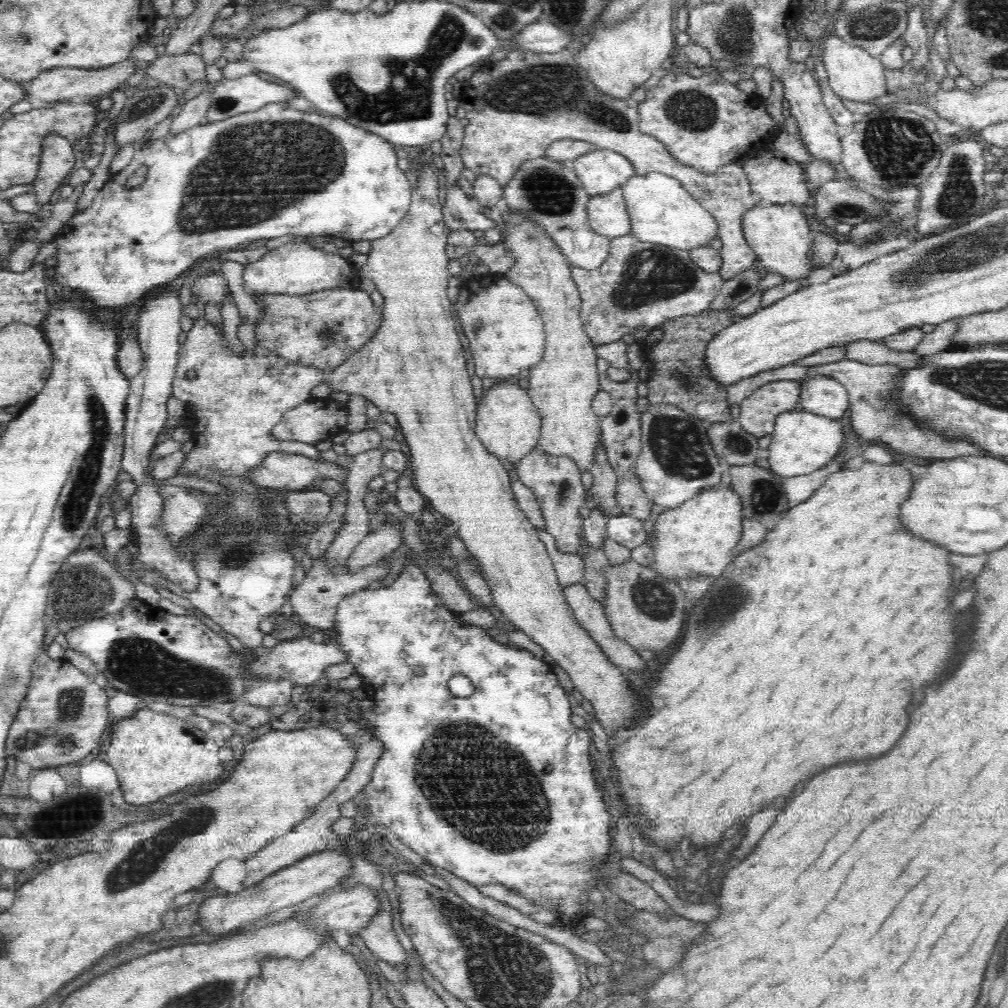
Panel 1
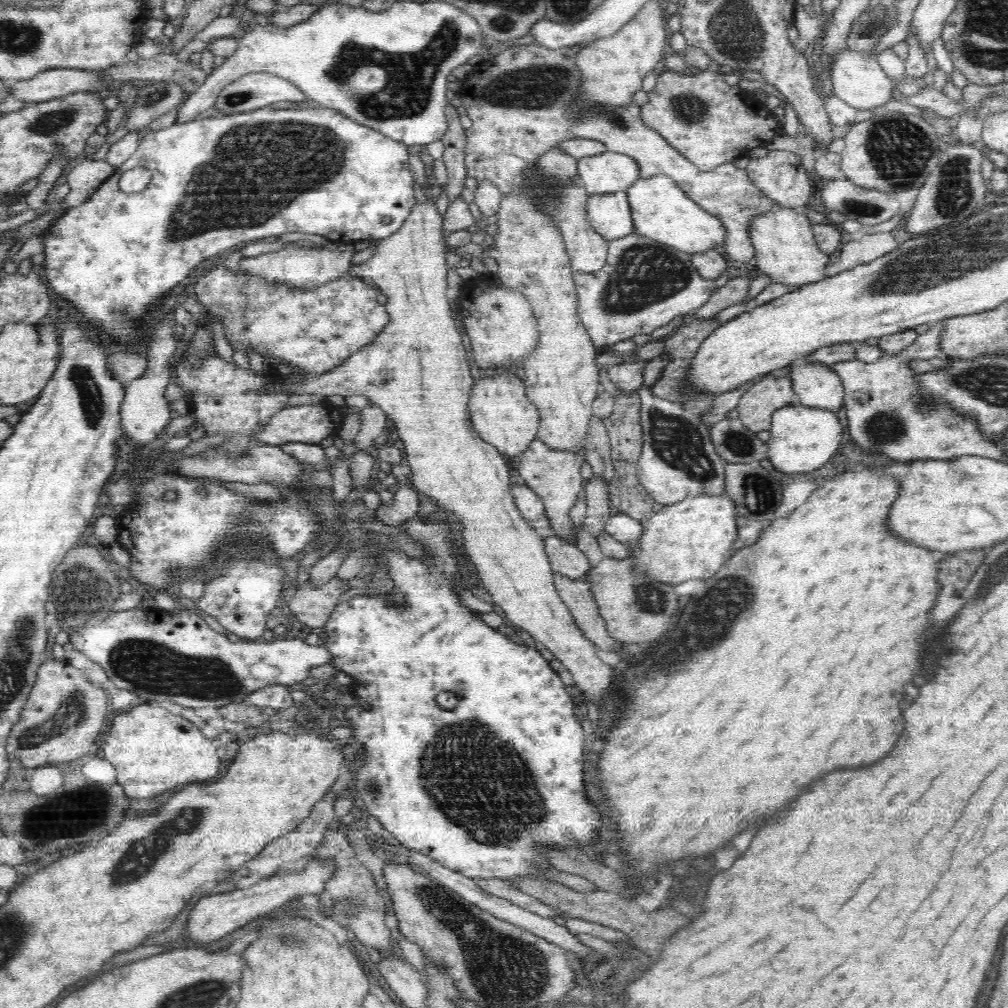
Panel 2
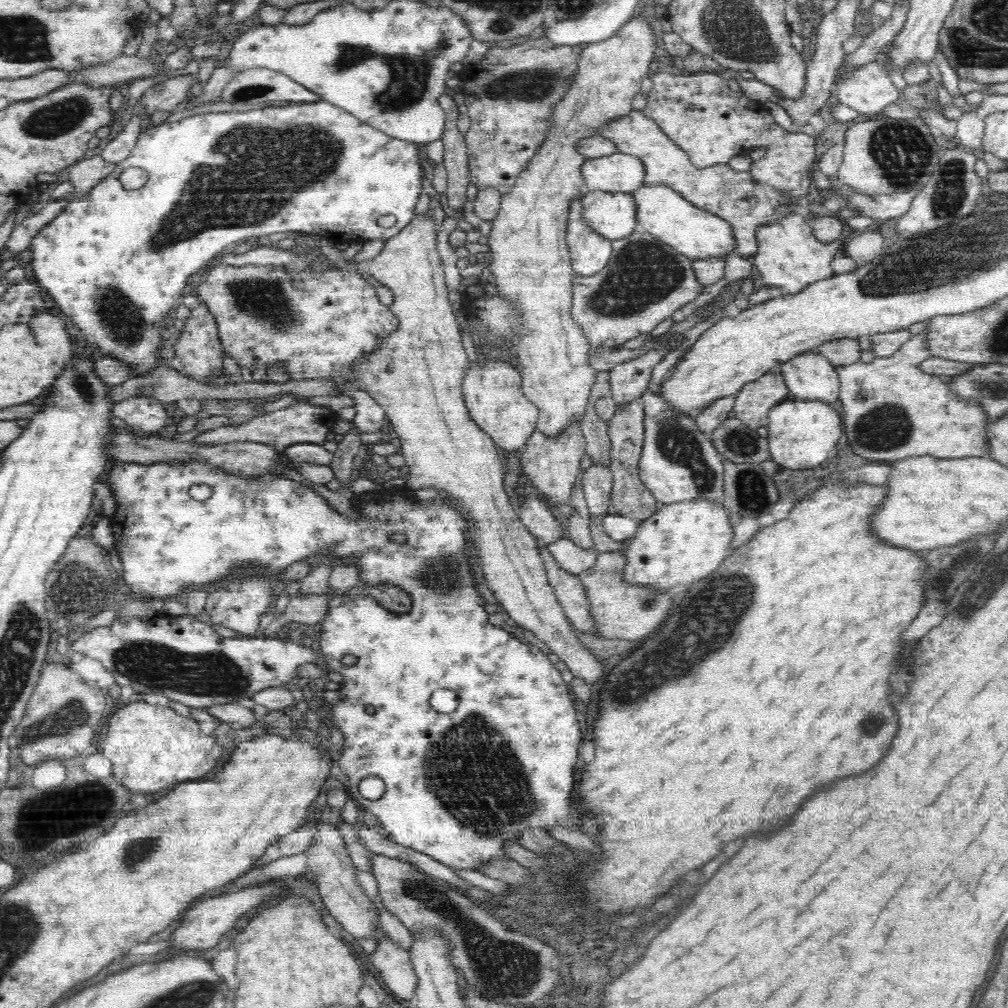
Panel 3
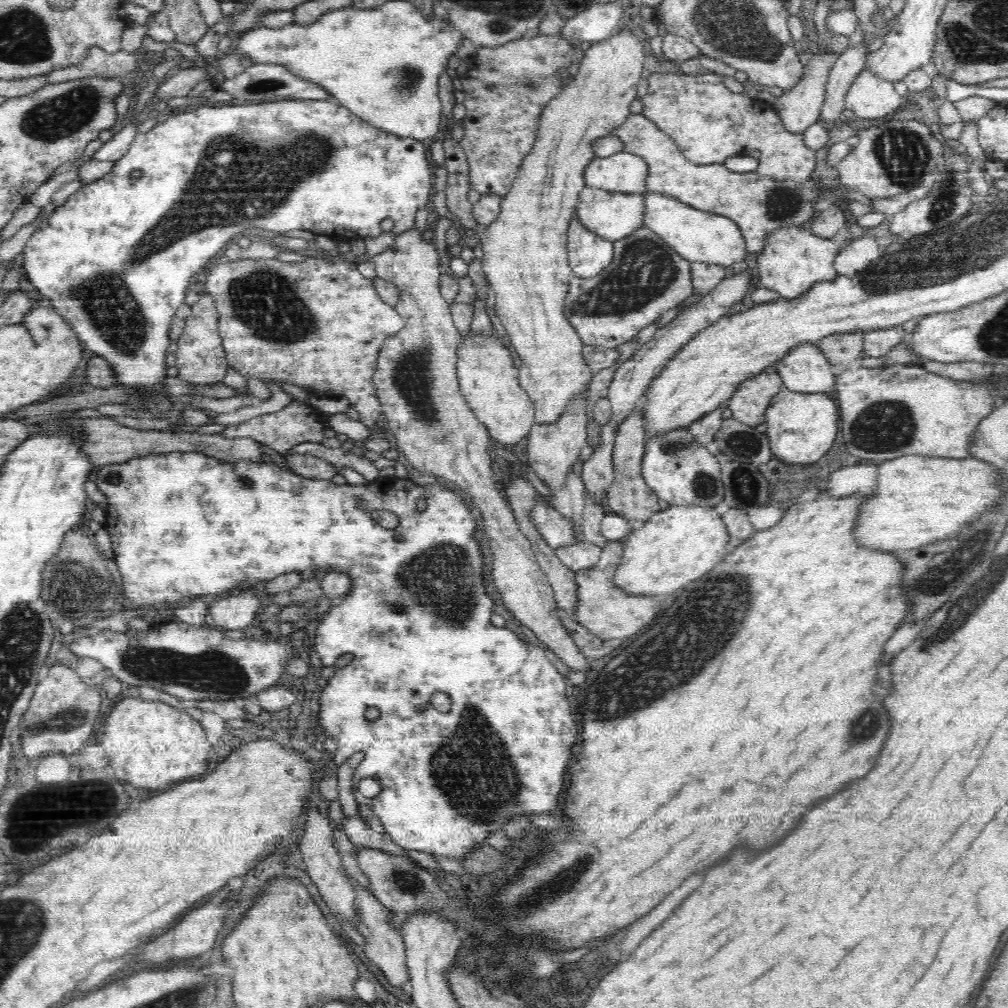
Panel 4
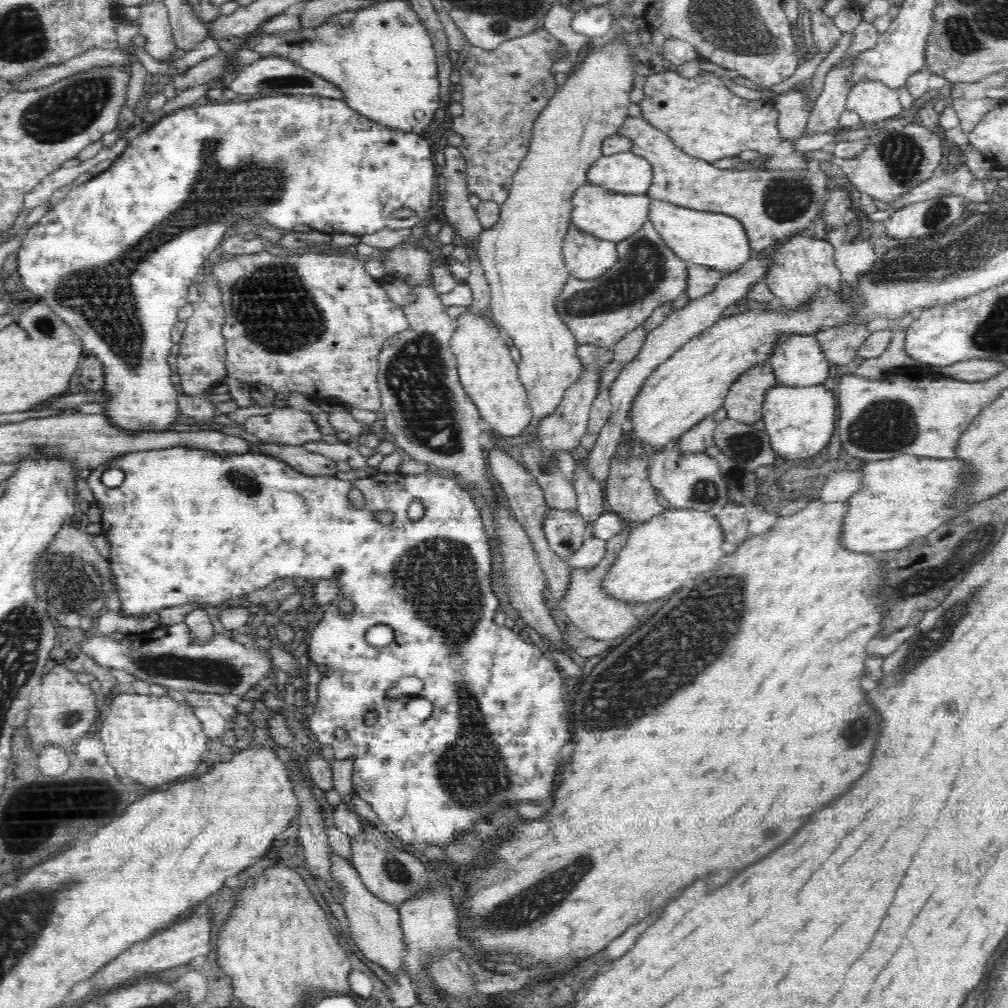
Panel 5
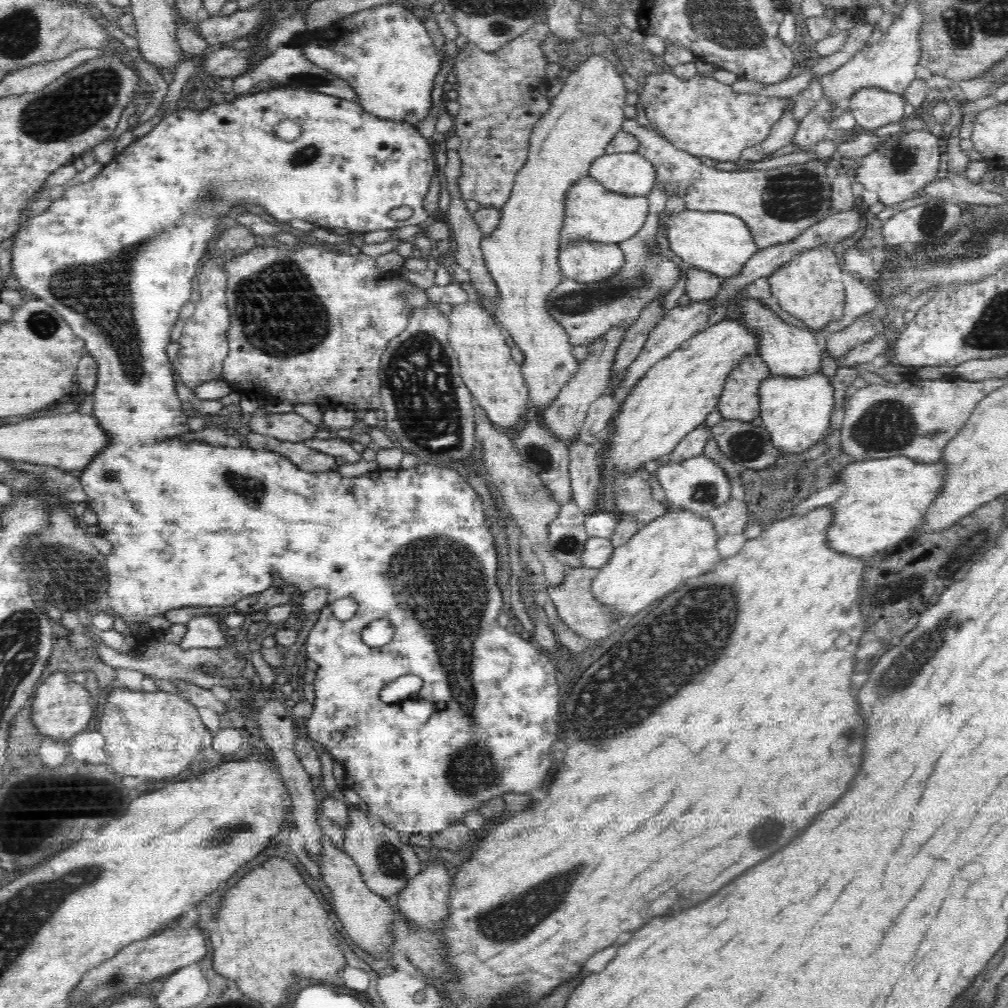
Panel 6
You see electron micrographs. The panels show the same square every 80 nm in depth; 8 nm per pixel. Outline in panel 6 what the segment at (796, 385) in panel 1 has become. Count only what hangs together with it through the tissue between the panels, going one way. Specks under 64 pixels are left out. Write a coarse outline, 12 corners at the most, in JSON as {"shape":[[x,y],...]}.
{"shape":[[760,355],[729,371],[717,410],[724,419],[760,416],[758,386],[772,375]]}

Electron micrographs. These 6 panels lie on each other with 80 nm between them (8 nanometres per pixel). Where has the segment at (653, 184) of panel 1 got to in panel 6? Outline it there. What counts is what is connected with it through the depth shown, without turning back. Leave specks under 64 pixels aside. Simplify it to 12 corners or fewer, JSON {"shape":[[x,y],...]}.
{"shape":[[685,209],[663,220],[668,248],[722,280],[759,252],[735,214]]}

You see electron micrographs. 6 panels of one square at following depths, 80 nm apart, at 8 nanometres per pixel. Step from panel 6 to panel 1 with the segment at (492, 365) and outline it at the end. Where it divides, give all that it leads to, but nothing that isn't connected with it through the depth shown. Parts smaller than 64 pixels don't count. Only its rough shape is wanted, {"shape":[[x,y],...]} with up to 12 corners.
{"shape":[[494,386],[478,404],[475,433],[507,464],[540,440],[526,390]]}

